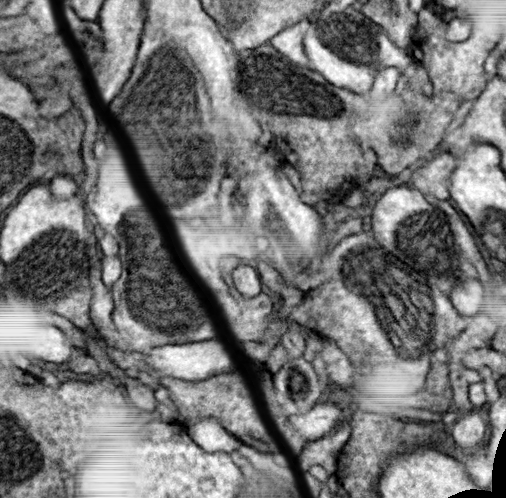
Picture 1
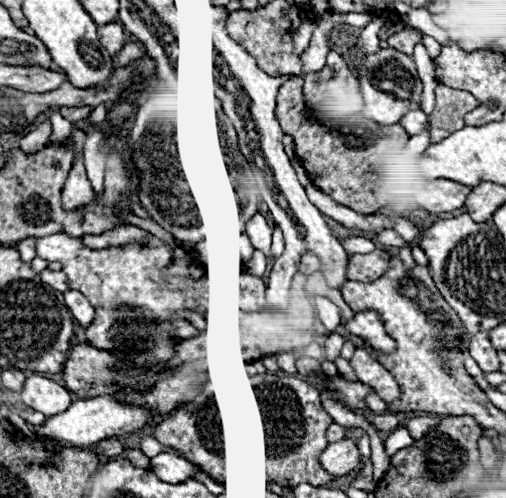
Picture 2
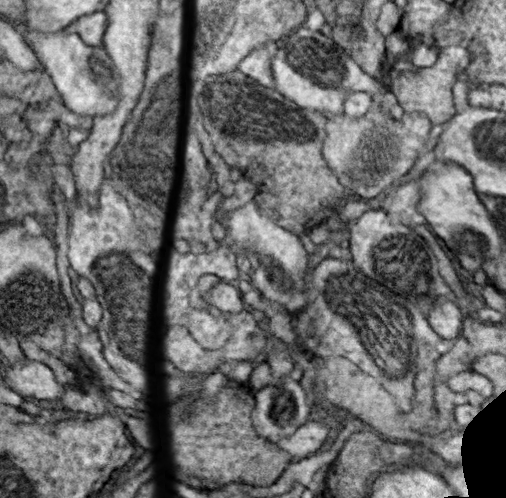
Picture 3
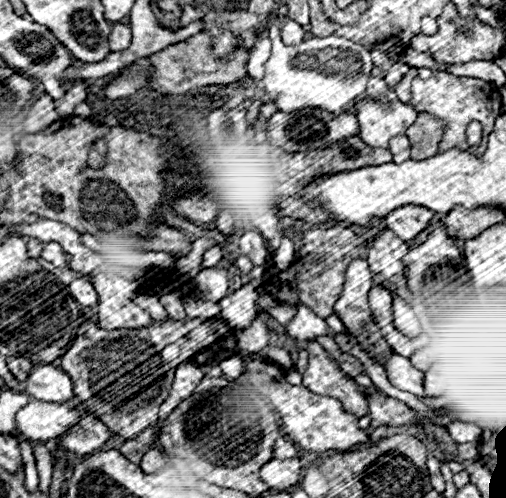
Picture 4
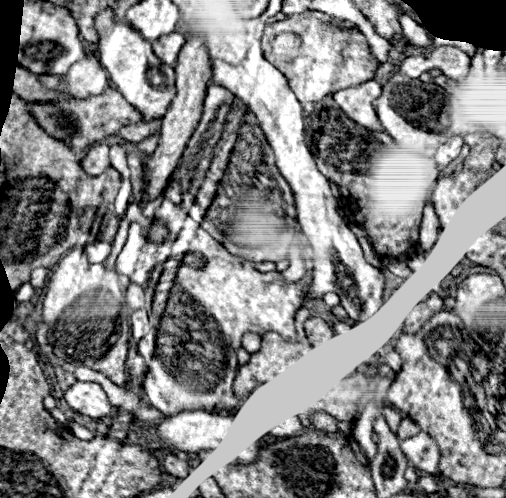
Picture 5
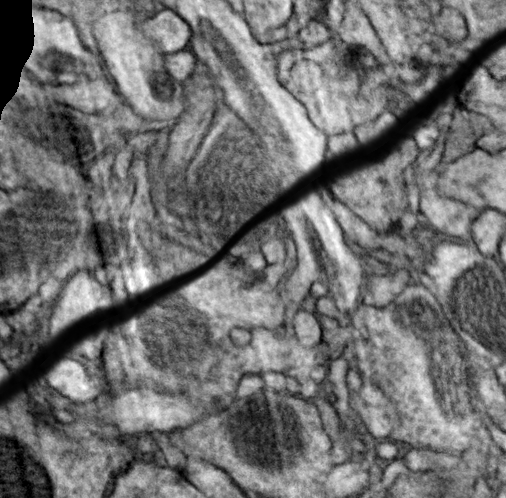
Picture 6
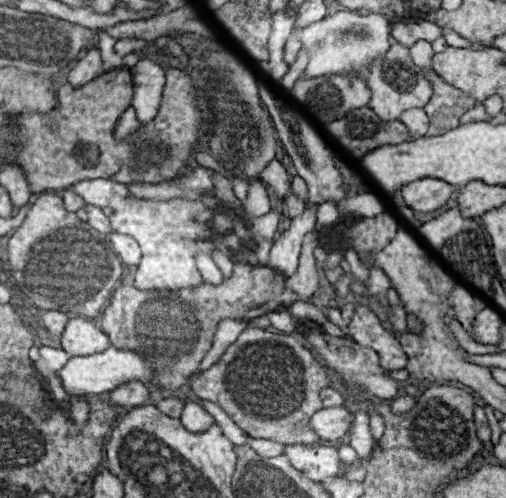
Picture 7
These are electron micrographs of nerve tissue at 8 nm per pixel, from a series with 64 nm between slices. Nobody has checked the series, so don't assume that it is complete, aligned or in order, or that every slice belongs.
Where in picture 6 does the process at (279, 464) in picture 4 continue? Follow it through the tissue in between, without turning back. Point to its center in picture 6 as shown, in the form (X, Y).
(349, 480)

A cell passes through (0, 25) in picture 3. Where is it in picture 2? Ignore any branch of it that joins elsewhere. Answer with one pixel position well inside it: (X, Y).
(29, 80)

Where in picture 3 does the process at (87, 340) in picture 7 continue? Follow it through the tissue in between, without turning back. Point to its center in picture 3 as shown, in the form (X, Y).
(33, 381)

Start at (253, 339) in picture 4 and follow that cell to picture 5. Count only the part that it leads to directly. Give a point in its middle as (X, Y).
(319, 334)

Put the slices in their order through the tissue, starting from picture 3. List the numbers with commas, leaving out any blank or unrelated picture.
3, 1, 5, 6, 2, 7, 4

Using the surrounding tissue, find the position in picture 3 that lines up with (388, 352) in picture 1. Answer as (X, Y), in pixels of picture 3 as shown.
(373, 373)

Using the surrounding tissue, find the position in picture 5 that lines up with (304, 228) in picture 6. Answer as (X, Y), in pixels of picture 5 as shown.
(323, 244)

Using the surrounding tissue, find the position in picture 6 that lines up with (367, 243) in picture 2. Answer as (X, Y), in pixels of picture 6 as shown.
(380, 264)

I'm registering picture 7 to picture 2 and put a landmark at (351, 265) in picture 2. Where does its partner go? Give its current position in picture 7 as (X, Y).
(367, 228)

